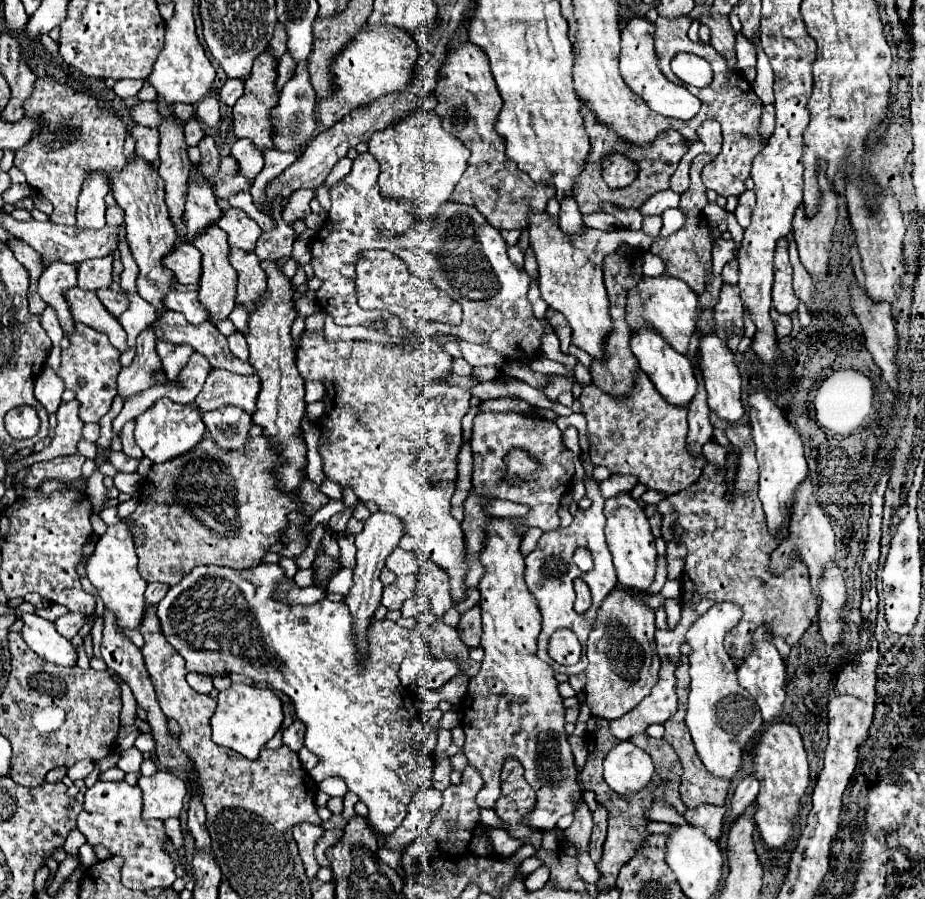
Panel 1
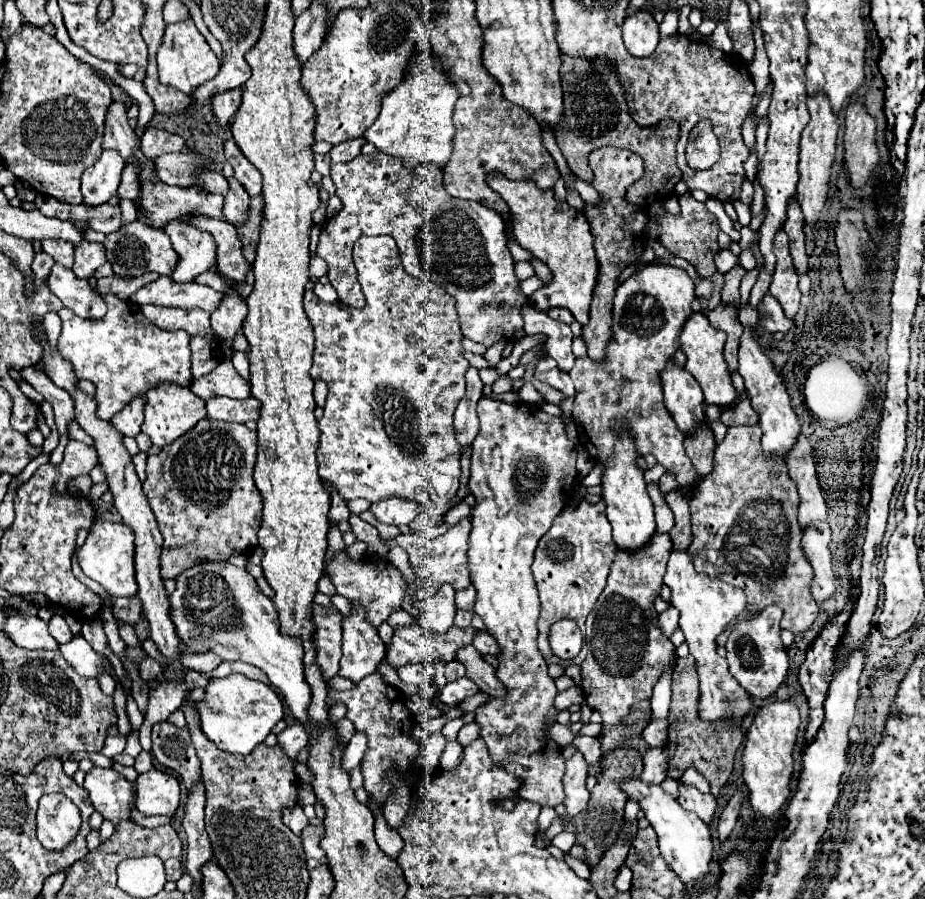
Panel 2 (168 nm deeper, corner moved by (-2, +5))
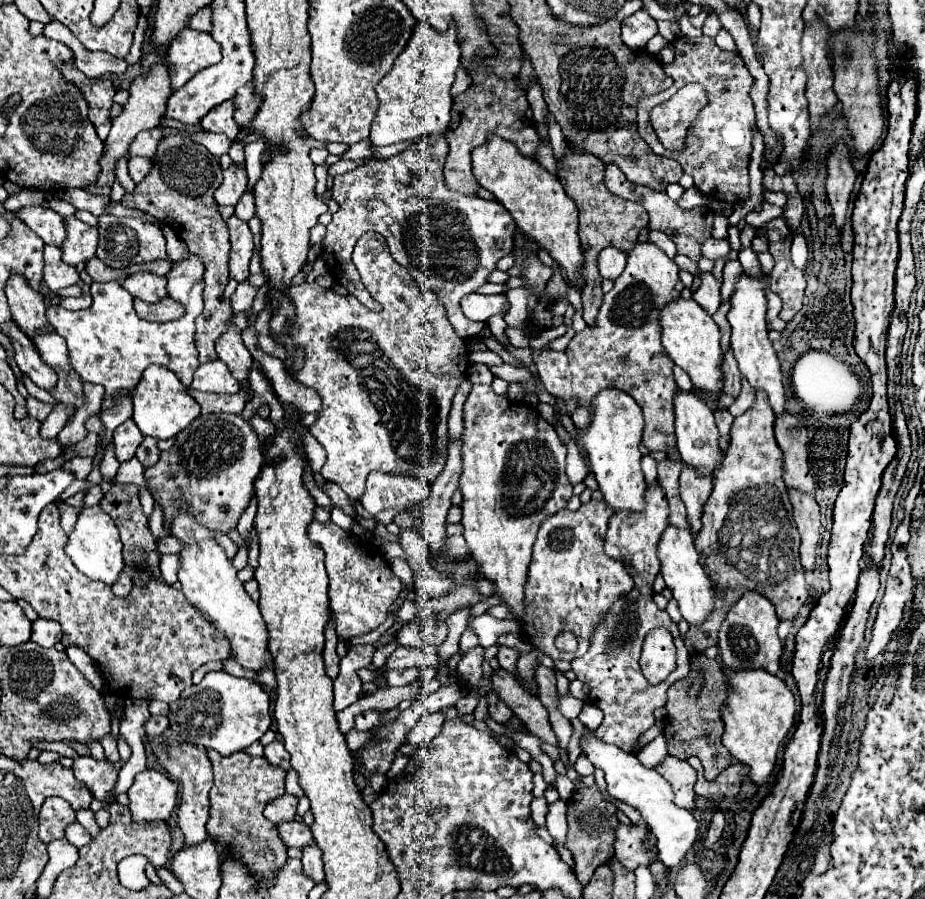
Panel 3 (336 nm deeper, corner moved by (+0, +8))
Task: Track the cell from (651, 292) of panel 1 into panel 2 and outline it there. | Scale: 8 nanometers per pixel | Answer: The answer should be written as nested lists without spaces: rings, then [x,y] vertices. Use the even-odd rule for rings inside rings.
[[[649,263],[619,285],[613,301],[613,337],[605,349],[605,359],[595,363],[591,357],[579,357],[569,371],[577,389],[573,421],[577,423],[583,447],[595,461],[603,463],[613,453],[615,433],[611,429],[615,423],[623,423],[631,427],[639,455],[651,453],[669,473],[677,475],[679,485],[691,485],[695,481],[697,473],[683,447],[685,437],[663,403],[659,377],[665,363],[679,349],[677,337],[693,313],[693,299],[693,279],[683,269],[667,263]]]

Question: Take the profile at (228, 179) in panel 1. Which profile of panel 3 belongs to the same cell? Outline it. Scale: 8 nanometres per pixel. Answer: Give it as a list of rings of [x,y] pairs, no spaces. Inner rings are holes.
[[[131,156],[129,158],[129,176],[133,178],[135,184],[139,184],[149,174],[151,168],[153,168],[151,158],[141,158],[141,156]]]

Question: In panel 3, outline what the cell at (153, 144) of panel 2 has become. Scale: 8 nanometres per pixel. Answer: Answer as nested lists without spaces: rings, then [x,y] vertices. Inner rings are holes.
[[[155,128],[153,130],[143,130],[131,142],[129,156],[147,156],[147,158],[153,158],[153,154],[157,152],[157,146],[159,146],[161,138],[163,138],[163,134],[159,130],[155,130]]]

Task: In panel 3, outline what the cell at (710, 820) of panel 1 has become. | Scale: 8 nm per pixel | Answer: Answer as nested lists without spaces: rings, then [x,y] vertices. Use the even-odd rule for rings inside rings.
[[[667,756],[663,760],[663,764],[657,768],[657,772],[667,782],[671,782],[673,792],[675,792],[675,804],[681,808],[687,808],[687,810],[695,810],[695,798],[697,798],[697,794],[693,790],[695,770],[687,762]]]

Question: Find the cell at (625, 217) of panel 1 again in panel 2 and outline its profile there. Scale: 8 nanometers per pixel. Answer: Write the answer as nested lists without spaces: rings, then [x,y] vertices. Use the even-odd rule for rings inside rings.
[[[575,177],[575,189],[579,191],[579,195],[581,195],[581,199],[583,201],[593,201],[593,203],[599,203],[601,201],[601,197],[599,197],[599,193],[593,189],[593,185],[589,185],[589,183],[585,183],[583,179],[577,179]]]

